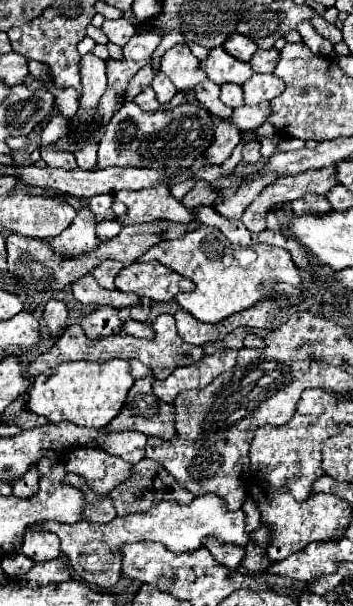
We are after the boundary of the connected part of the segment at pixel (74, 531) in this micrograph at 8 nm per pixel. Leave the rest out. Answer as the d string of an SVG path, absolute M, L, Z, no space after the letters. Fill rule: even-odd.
M213 493L195 497L189 505L181 505L177 501L159 501L145 513L131 513L125 517L115 517L111 523L91 523L81 519L77 523L57 523L47 521L39 529L53 531L61 539L61 549L69 557L71 567L77 575L101 587L111 587L121 577L121 555L119 547L131 541L159 541L173 553L195 551L207 537L217 537L221 543L233 543L245 547L249 543L249 535L245 533L245 511L229 511L225 501ZM103 573L107 575L95 575Z

